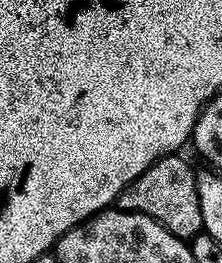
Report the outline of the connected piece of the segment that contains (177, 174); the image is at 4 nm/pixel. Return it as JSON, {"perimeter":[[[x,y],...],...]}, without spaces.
{"perimeter":[[[169,155],[158,159],[138,179],[134,179],[120,192],[118,198],[119,208],[131,213],[150,215],[166,231],[173,233],[186,242],[191,242],[203,230],[202,203],[198,203],[198,187],[196,186],[197,170],[192,170],[192,165],[184,155]]]}

